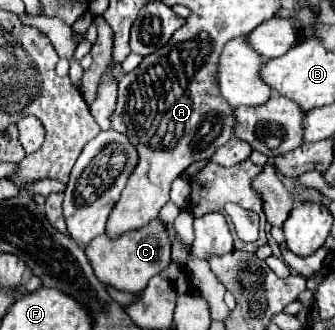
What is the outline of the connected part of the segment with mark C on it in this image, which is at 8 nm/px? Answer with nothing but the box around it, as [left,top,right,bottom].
[86,220,170,294]

